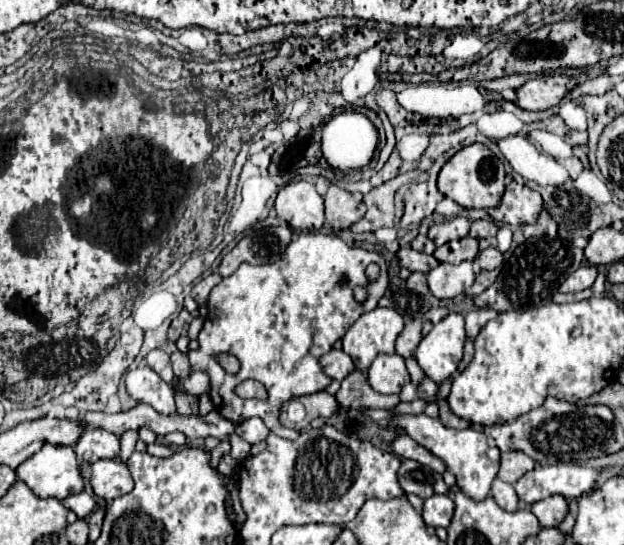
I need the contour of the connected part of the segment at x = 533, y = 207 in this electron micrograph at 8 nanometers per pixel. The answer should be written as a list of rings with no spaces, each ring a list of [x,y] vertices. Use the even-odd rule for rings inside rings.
[[[511,181],[505,187],[499,205],[487,209],[487,213],[491,215],[493,221],[507,225],[523,225],[523,223],[535,223],[541,209],[543,209],[543,199],[537,191],[529,189],[527,185]]]

